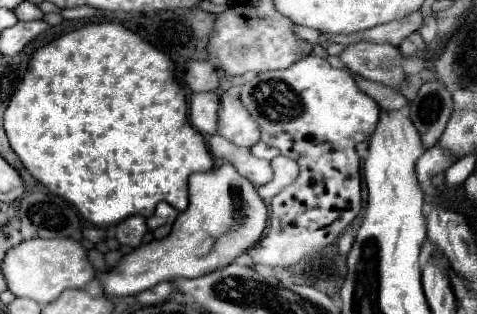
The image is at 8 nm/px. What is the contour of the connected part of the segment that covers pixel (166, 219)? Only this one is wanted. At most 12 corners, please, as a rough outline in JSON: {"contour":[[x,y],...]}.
{"contour":[[161,202],[151,218],[149,230],[173,224],[179,212],[167,202]]}

